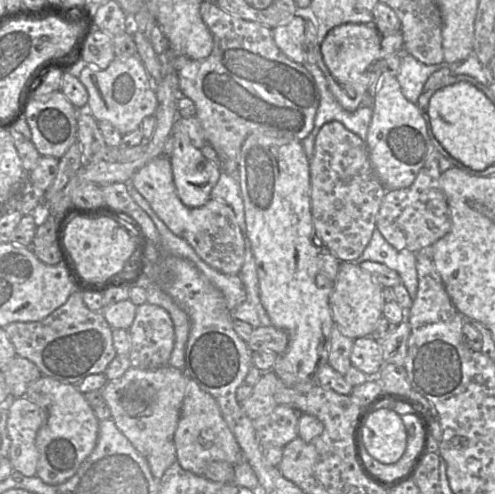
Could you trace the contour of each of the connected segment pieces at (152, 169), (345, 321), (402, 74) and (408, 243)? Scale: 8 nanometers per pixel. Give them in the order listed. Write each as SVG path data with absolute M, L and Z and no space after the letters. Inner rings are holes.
M160 156L140 168L128 182L150 204L152 210L171 232L184 239L196 254L212 268L230 275L238 275L244 262L245 242L233 209L219 200L209 200L200 207L187 207L177 195L173 181L172 167L167 156Z
M341 261L329 296L329 308L334 326L346 337L357 339L369 336L377 322L383 317L384 287L362 270L357 262Z
M400 55L400 66L395 77L405 98L416 104L428 78L444 65L425 65L411 55Z
M433 151L409 187L386 190L376 217L376 230L395 249L426 252L449 232L451 221L447 199L439 185L441 174L448 168L453 168L449 160Z

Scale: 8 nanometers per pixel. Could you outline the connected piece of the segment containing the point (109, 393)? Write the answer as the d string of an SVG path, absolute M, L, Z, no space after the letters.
M166 365L155 369L130 367L120 378L109 381L102 389L104 402L110 409L111 419L131 444L147 459L151 472L161 478L176 462L174 434L181 414L188 379L179 369Z

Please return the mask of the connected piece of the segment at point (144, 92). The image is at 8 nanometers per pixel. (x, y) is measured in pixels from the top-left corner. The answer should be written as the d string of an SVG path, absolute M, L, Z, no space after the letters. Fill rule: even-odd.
M116 57L105 69L88 64L77 77L88 92L87 106L99 121L107 121L121 134L135 131L144 118L153 116L158 107L157 81L153 80L138 57Z

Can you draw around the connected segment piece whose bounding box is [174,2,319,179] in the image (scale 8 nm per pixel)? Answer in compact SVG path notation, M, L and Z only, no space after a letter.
M208 2L201 3L200 16L212 35L213 48L207 57L201 59L190 59L185 56L176 57L174 61L174 71L179 77L179 87L182 95L190 98L195 104L195 117L199 120L203 128L205 141L207 144L210 144L217 152L219 158L219 166L222 172L227 173L228 175L231 175L237 179L237 156L243 142L248 136L253 134L261 134L273 138L294 139L299 142L309 136L314 127L314 118L319 105L319 93L315 80L309 71L302 64L296 63L289 59L277 47L272 37L272 29L260 25L256 22L234 17L219 8L216 4Z

